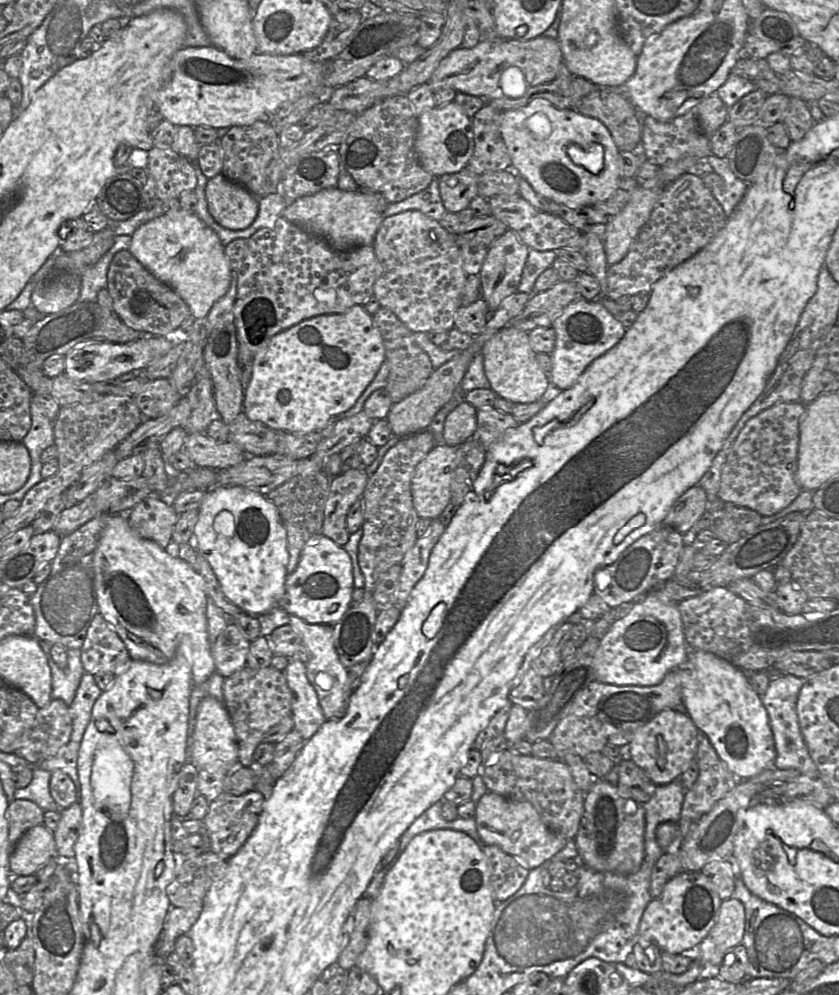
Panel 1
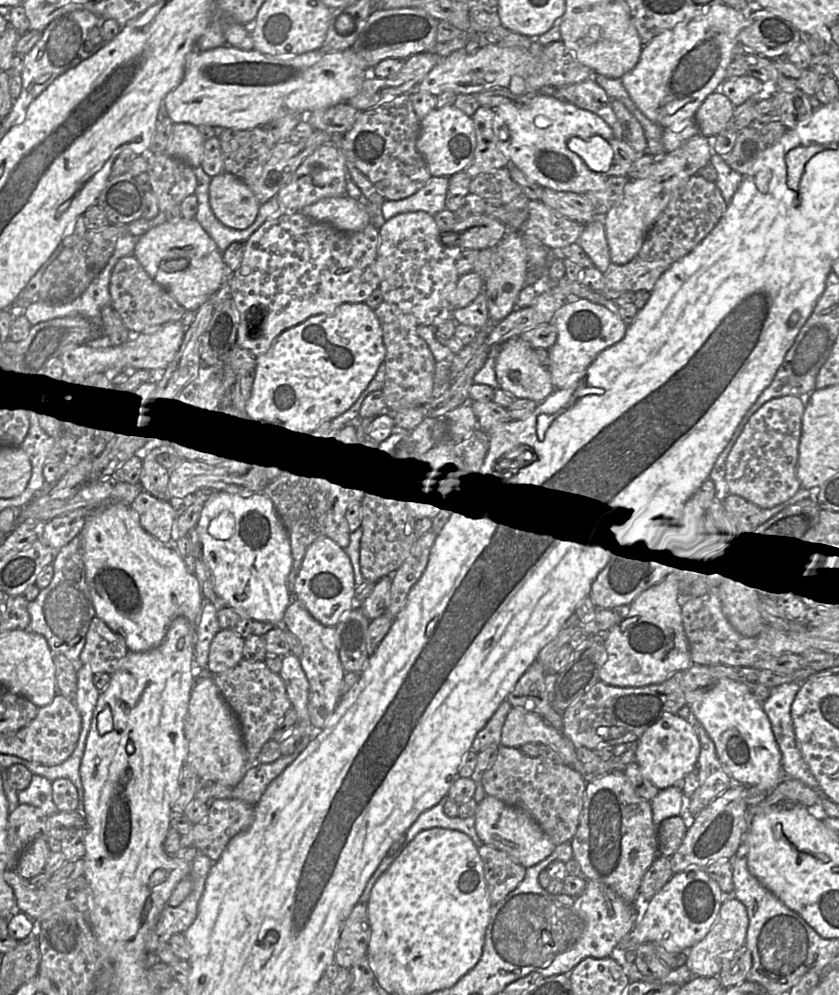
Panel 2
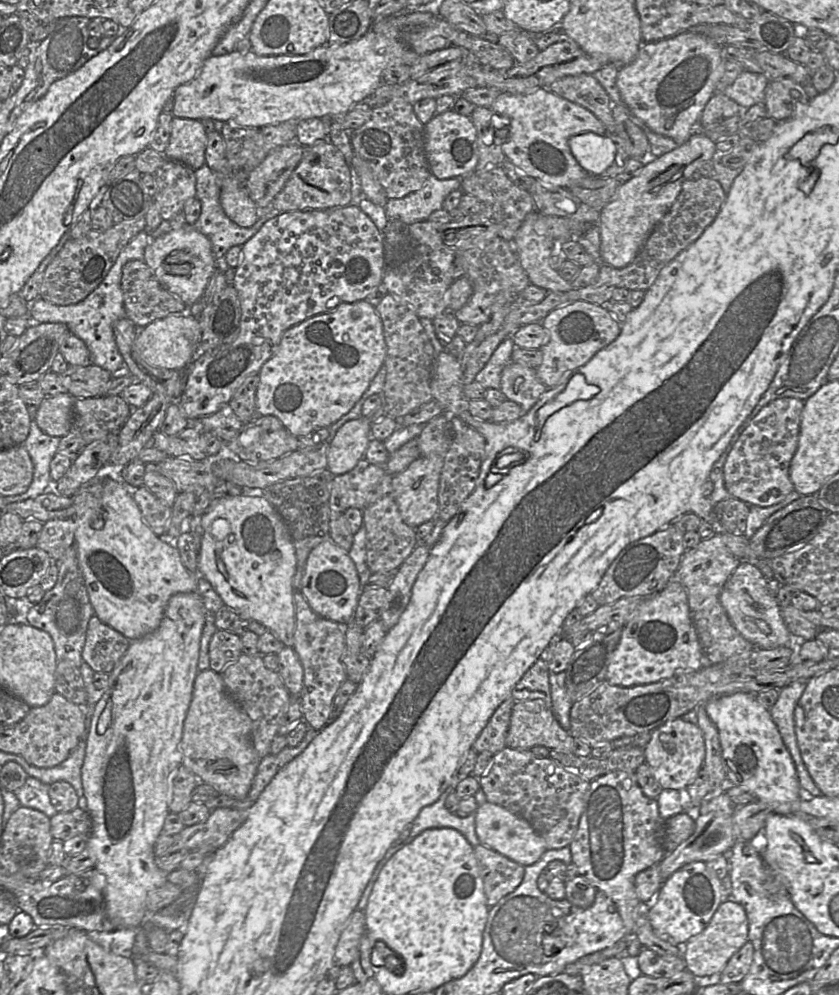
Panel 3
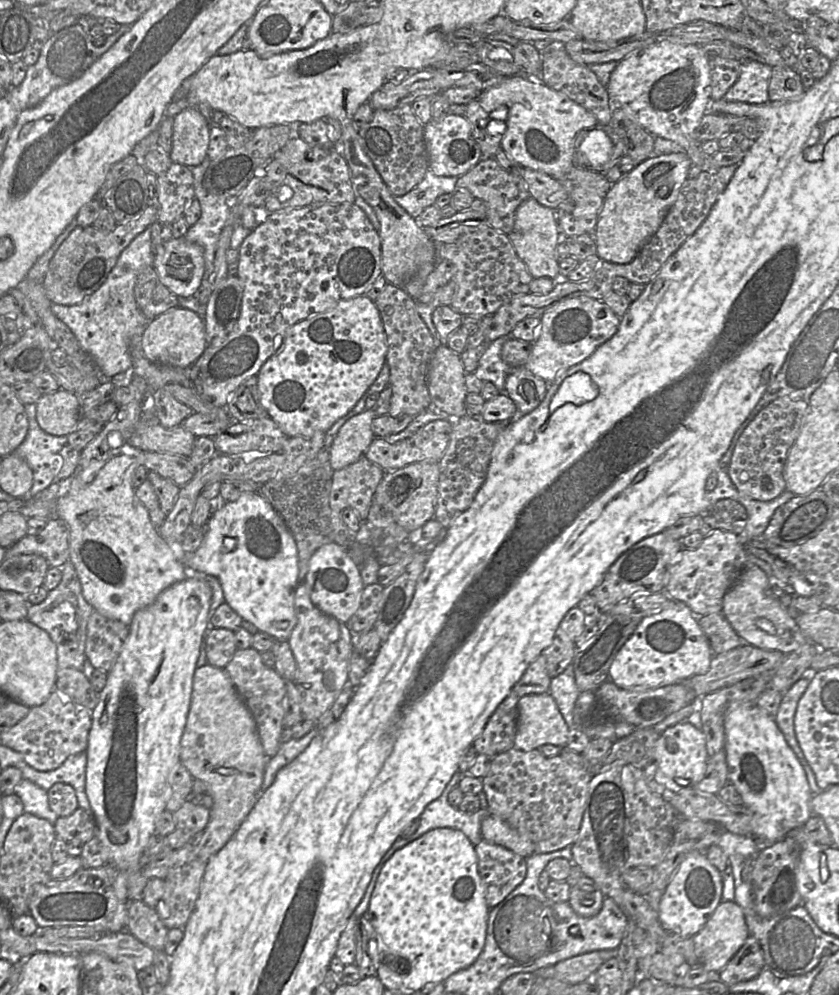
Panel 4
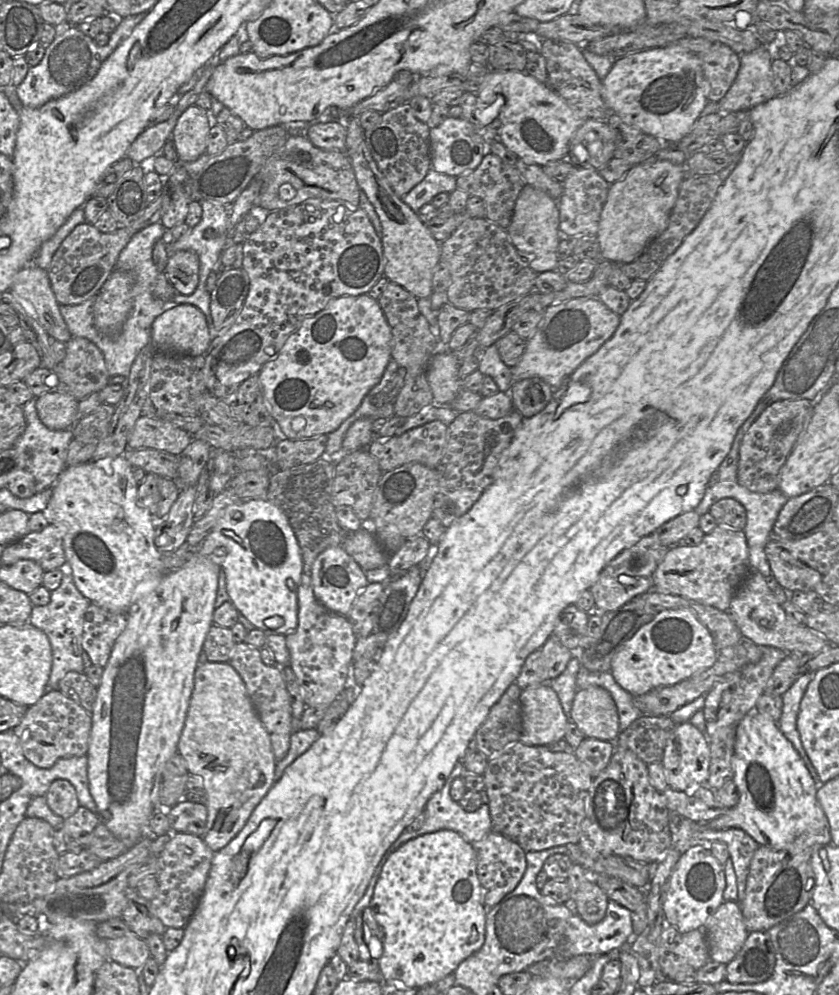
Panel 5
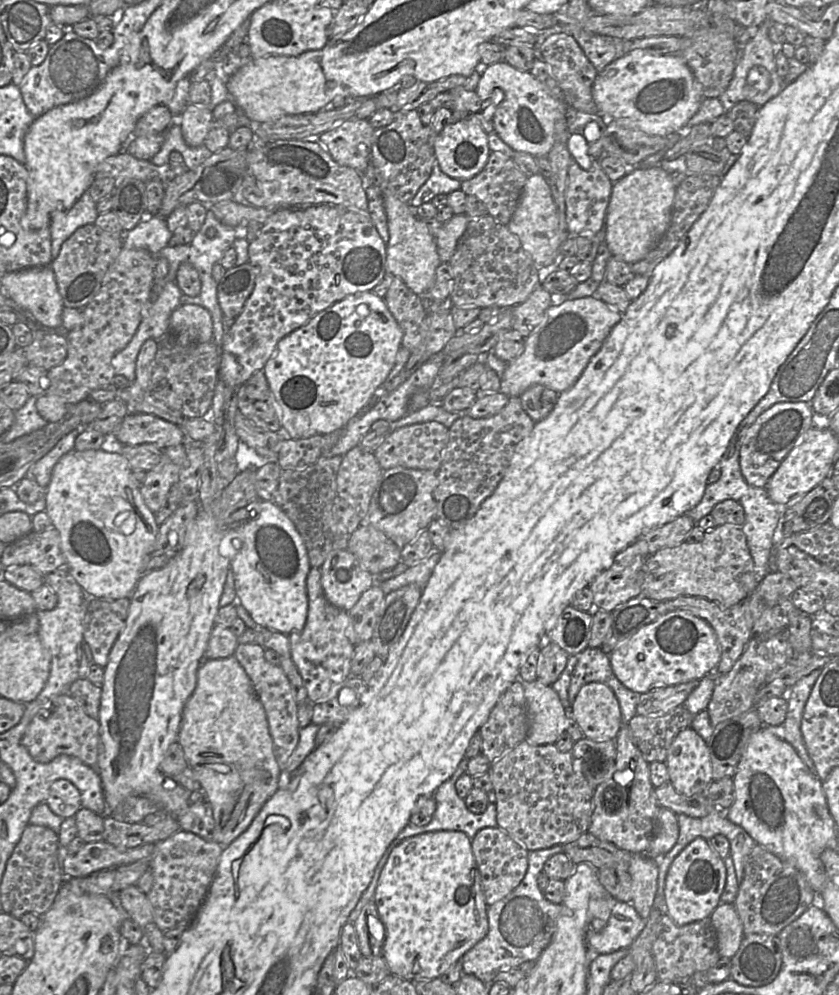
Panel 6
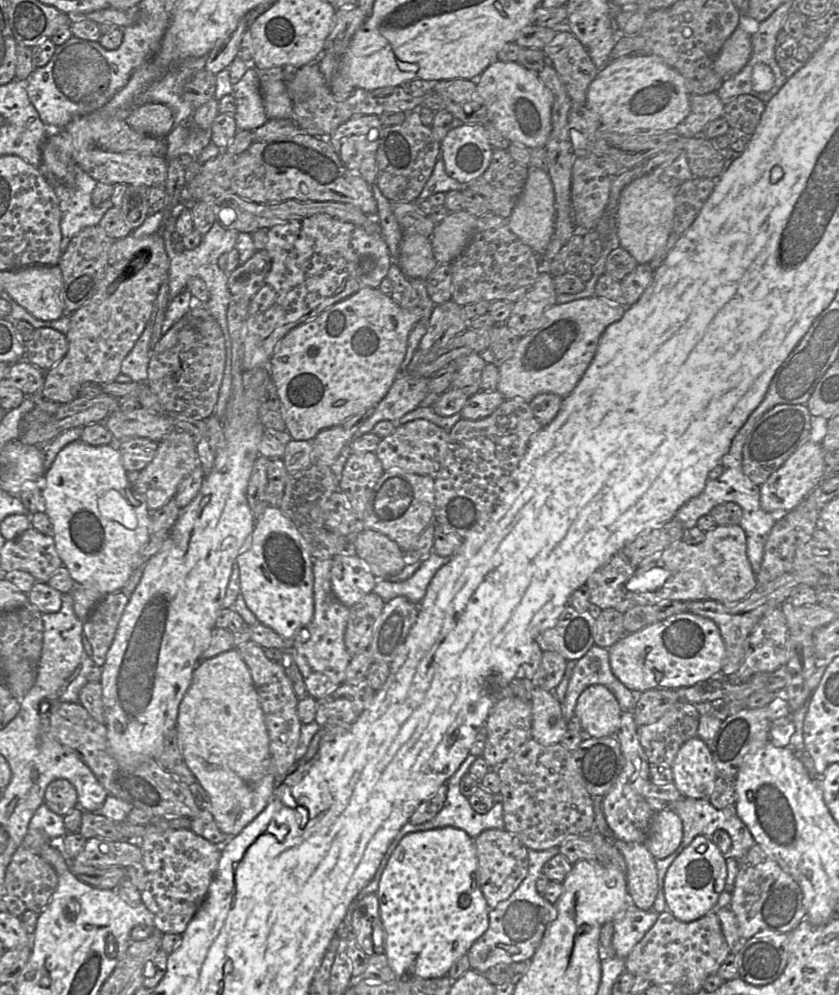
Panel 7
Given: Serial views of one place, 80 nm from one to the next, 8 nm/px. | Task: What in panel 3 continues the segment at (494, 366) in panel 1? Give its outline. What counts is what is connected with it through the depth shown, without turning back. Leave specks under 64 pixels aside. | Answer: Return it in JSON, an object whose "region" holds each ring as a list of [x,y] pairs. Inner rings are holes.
{"region":[[[510,361],[502,370],[501,392],[506,399],[519,404],[524,413],[536,404],[546,389],[536,370],[531,367]]]}

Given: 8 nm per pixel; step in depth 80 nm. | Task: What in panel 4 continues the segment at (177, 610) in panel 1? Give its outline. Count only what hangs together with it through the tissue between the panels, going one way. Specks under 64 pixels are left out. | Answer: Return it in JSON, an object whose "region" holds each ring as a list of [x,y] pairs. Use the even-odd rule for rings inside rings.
{"region":[[[119,454],[110,459],[97,473],[94,480],[79,492],[68,492],[57,498],[57,515],[56,517],[63,519],[69,527],[69,560],[74,565],[79,580],[81,582],[82,594],[85,600],[93,607],[94,610],[110,619],[119,620],[125,625],[129,626],[134,614],[152,604],[158,595],[173,585],[186,579],[190,572],[178,560],[177,551],[171,549],[167,542],[160,536],[158,528],[151,522],[149,514],[145,506],[138,500],[135,495],[135,488],[132,484],[133,473],[135,468],[139,465],[138,461],[133,455]]]}

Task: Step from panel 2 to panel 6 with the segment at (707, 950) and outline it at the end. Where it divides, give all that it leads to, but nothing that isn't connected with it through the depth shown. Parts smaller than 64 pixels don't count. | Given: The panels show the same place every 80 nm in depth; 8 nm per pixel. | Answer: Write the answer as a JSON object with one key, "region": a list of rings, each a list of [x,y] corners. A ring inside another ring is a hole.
{"region":[[[720,903],[710,916],[720,958],[731,959],[744,938],[742,922],[733,904]]]}

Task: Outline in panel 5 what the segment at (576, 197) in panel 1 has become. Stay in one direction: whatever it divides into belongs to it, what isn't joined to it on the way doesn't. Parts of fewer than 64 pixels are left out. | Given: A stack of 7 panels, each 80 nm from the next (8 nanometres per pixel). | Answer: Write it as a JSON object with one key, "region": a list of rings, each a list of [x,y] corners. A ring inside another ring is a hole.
{"region":[[[494,71],[481,84],[476,96],[482,103],[502,103],[497,120],[497,138],[527,164],[544,166],[568,158],[570,140],[586,119],[581,119],[566,101],[544,83],[518,71]]]}

